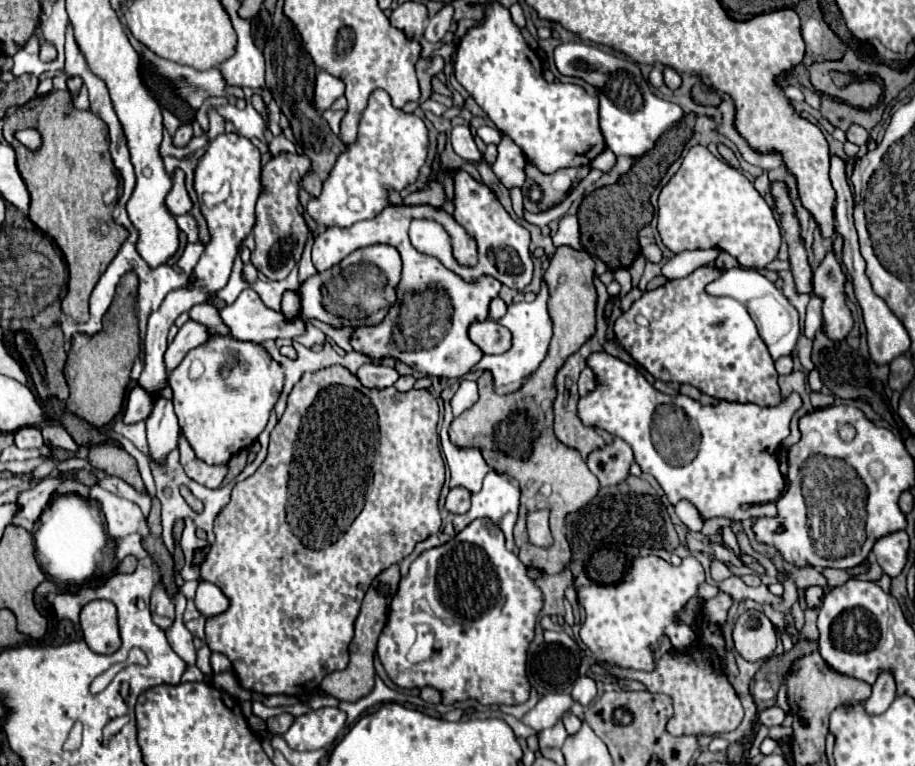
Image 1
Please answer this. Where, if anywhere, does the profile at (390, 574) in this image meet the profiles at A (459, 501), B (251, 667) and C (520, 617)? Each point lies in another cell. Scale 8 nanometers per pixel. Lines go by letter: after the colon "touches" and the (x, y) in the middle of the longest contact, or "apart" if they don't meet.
A: apart
B: touches (354, 624)
C: touches (387, 615)

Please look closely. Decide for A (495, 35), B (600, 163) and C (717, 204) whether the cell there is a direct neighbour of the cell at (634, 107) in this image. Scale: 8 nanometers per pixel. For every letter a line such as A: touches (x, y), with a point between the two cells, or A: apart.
A: touches (599, 121)
B: touches (611, 150)
C: apart

